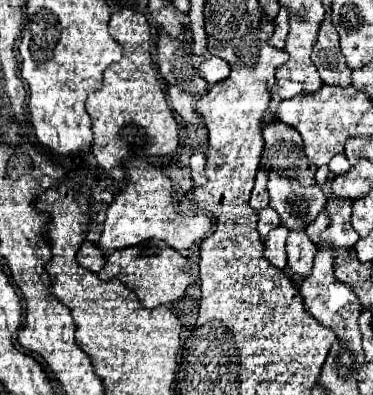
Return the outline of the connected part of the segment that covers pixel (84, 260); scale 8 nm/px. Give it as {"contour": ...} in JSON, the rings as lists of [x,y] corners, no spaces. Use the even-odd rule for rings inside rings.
{"contour":[[[86,240],[78,250],[78,264],[92,272],[100,272],[106,264],[106,254],[96,244]]]}

